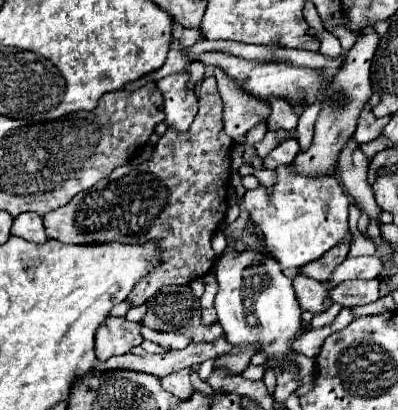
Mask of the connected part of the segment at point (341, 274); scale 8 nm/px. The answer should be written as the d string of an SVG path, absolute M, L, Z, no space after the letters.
M360 256L360 258L346 258L328 278L332 282L332 286L344 282L344 280L352 280L352 278L378 278L382 274L382 262L376 256Z

